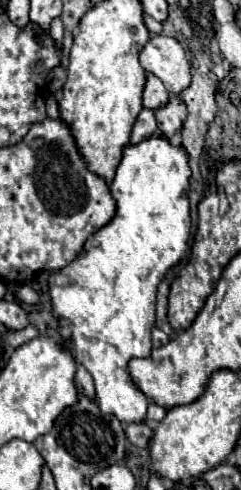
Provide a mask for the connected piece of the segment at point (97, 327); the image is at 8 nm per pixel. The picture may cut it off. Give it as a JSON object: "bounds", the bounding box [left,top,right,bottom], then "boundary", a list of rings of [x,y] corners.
{"bounds":[48,133,190,423],"boundary":[[[154,133],[146,139],[142,139],[140,143],[128,143],[124,145],[122,149],[122,161],[116,169],[116,175],[114,175],[114,181],[110,185],[110,193],[116,201],[116,215],[114,219],[104,225],[100,231],[96,231],[86,243],[84,243],[84,249],[82,253],[78,255],[78,259],[74,259],[72,263],[68,263],[66,267],[58,269],[58,271],[50,271],[48,275],[48,293],[50,293],[50,305],[52,305],[52,313],[54,317],[60,321],[60,327],[66,327],[70,329],[70,337],[72,337],[72,343],[74,343],[74,355],[76,359],[90,371],[90,375],[94,377],[94,385],[96,385],[96,395],[98,395],[98,401],[100,401],[100,409],[102,413],[112,413],[116,415],[122,423],[138,423],[138,421],[144,421],[146,419],[146,407],[148,407],[148,399],[144,397],[142,391],[136,389],[136,385],[132,383],[128,371],[126,371],[126,363],[132,359],[132,357],[148,357],[150,351],[152,351],[152,327],[156,323],[156,293],[158,293],[158,285],[160,281],[164,279],[164,275],[176,267],[182,259],[186,259],[186,249],[188,249],[188,239],[190,239],[190,201],[188,201],[188,193],[190,193],[190,165],[188,165],[188,155],[186,155],[186,149],[182,145],[172,145],[170,139],[166,139],[164,135],[160,133]]]}

